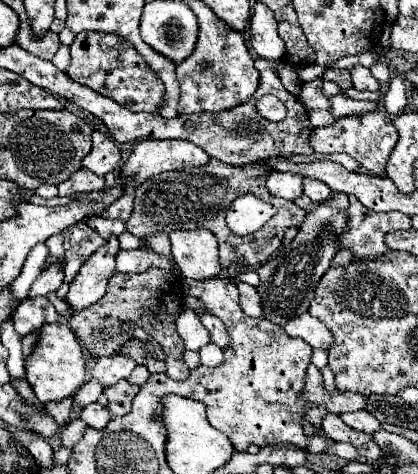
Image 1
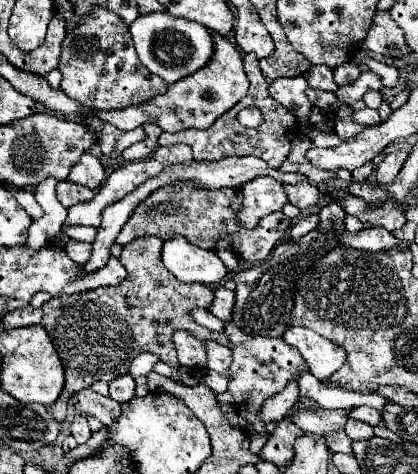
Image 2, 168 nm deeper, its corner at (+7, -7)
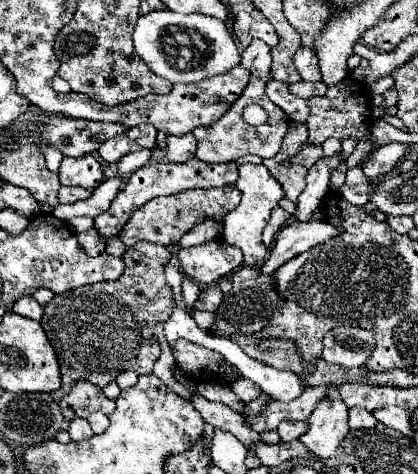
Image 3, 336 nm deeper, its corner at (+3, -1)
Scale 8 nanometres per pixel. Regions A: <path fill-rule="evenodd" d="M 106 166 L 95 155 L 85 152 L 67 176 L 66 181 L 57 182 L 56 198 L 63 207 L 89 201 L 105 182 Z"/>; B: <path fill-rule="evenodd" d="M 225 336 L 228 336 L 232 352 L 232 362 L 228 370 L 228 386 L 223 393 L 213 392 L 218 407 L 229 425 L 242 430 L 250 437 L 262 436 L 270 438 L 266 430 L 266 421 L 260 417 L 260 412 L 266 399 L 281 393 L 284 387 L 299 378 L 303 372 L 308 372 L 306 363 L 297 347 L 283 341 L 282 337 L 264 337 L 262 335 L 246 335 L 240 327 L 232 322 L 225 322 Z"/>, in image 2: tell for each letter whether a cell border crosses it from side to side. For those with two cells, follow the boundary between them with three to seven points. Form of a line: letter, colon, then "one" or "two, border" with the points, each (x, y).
A: two, border (66, 180), (80, 183), (95, 192)
B: one

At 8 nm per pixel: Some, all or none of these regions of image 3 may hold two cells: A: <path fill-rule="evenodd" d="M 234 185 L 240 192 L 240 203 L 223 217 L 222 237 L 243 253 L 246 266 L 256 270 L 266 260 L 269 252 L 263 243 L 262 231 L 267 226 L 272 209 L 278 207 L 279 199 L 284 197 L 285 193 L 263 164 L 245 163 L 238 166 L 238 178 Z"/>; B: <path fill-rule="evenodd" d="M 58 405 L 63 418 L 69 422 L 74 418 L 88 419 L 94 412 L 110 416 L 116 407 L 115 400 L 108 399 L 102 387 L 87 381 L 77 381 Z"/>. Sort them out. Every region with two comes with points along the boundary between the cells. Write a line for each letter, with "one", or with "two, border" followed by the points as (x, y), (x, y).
A: one
B: one

